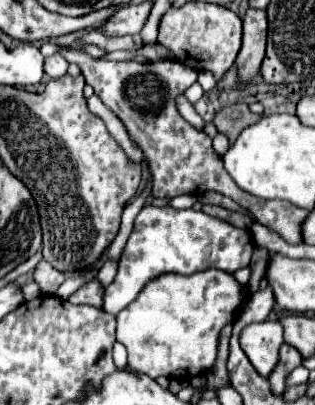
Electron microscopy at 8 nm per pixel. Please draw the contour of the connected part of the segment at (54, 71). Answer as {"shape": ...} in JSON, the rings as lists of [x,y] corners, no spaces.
{"shape":[[[60,54],[46,58],[44,72],[46,72],[50,78],[60,78],[60,76],[64,76],[64,74],[68,72],[68,62],[66,62],[66,58],[62,58]]]}

